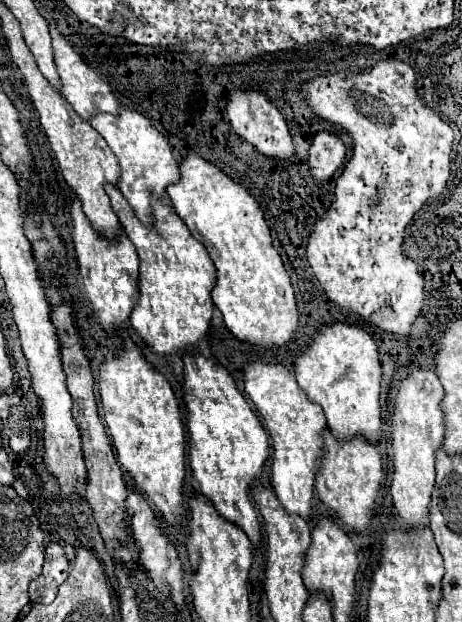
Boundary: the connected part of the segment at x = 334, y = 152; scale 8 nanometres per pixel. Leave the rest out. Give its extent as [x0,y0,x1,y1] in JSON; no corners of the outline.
[308,132,346,180]

